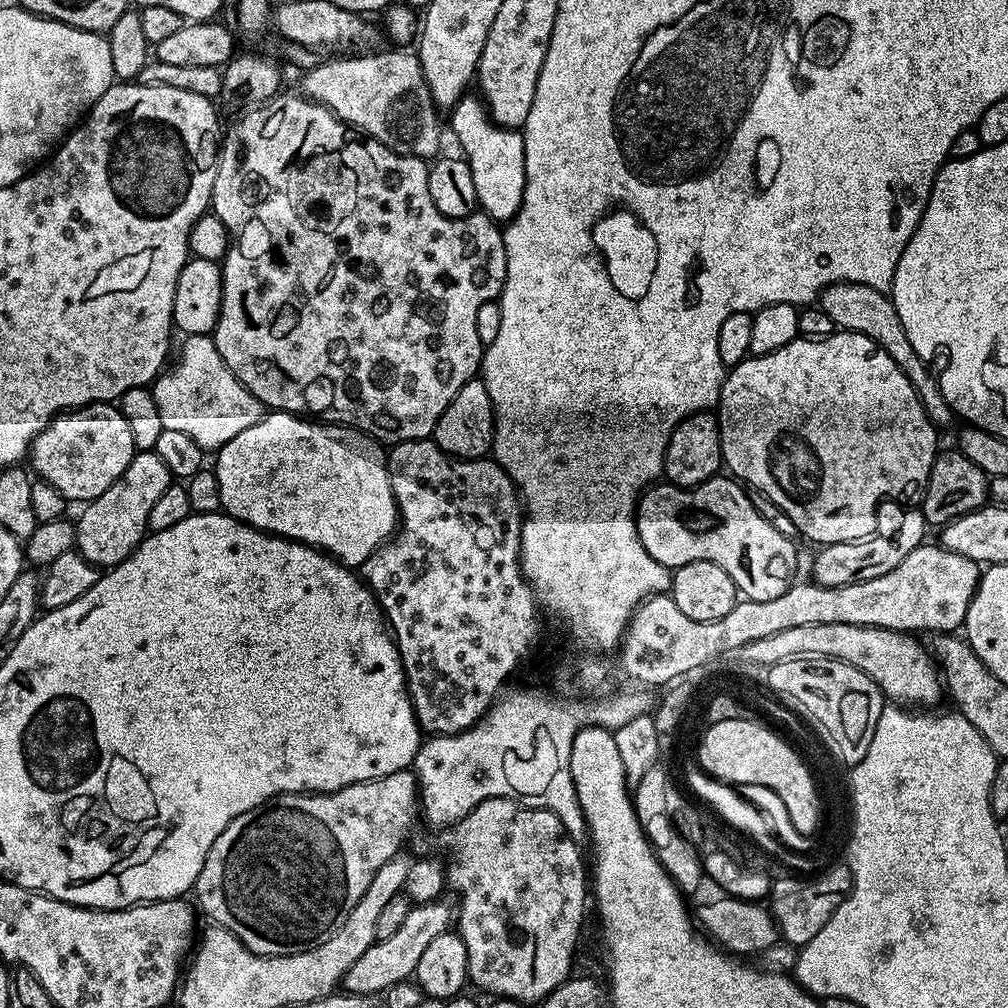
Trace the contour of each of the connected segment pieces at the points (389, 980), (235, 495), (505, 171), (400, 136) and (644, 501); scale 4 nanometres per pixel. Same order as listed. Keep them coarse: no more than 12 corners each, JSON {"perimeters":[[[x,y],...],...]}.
{"perimeters":[[[447,899],[417,904],[346,970],[345,992],[375,996],[415,977],[454,924]],[[269,411],[215,453],[221,509],[363,566],[386,452]],[[466,94],[450,109],[477,205],[516,215],[526,186],[524,137]],[[412,50],[340,54],[303,95],[393,152],[441,151]],[[727,475],[653,483],[638,538],[669,570],[714,562],[741,597],[797,579],[797,545]]]}

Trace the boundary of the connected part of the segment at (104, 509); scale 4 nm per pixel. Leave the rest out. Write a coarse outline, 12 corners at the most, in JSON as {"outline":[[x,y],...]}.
{"outline":[[155,450],[75,521],[75,551],[101,570],[132,555],[174,483]]}

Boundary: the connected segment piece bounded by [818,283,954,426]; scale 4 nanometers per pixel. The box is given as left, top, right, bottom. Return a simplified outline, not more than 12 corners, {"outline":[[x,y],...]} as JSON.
{"outline":[[832,284],[818,306],[866,334],[910,378],[933,424],[954,420],[898,310],[868,284]]}

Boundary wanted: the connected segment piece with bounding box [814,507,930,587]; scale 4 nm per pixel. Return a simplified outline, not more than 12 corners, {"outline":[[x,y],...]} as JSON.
{"outline":[[919,507],[892,536],[826,544],[815,583],[846,586],[894,570],[925,543]]}

